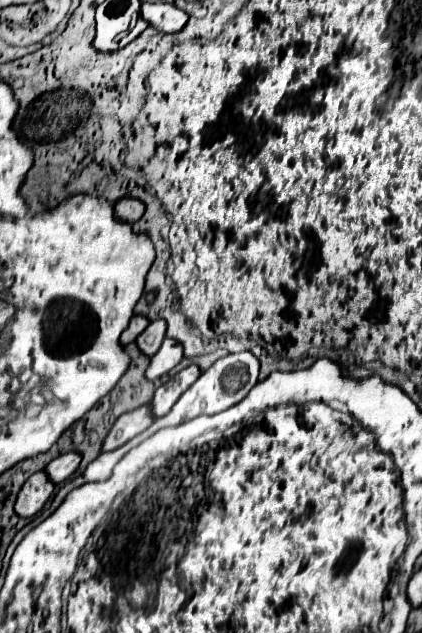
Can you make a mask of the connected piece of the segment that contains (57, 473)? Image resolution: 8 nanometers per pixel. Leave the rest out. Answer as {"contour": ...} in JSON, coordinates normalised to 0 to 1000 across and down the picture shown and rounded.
{"contour":[[[149,716],[145,722],[126,725],[107,738],[107,744],[116,747],[116,757],[126,763],[149,763],[154,757],[164,757],[182,744],[187,731],[192,731],[192,716]]]}

